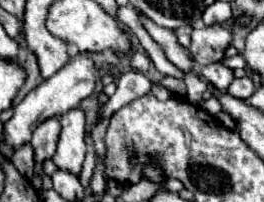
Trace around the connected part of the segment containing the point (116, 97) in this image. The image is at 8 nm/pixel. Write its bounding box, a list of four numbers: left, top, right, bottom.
[99,70,153,120]

